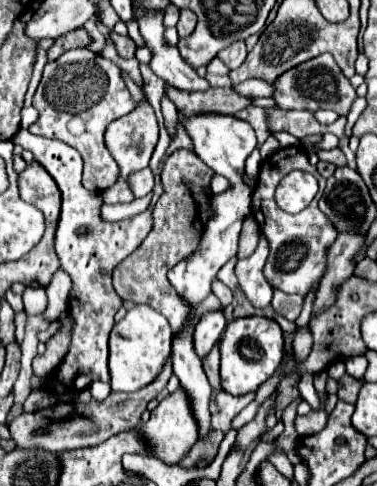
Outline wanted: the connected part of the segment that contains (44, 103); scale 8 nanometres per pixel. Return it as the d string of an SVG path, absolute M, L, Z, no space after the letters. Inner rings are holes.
M89 48L69 50L45 66L41 84L33 96L33 106L39 112L39 120L29 128L29 132L43 138L57 138L73 146L85 162L83 186L87 190L101 194L117 182L119 166L109 154L103 134L113 120L133 112L137 106L117 64L91 52Z

